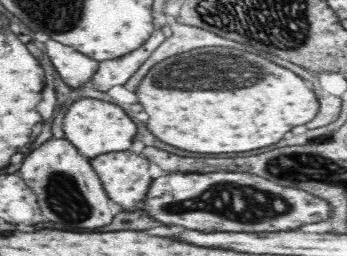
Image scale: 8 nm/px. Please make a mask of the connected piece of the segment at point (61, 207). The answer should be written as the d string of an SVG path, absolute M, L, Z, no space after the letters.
M51 138L35 148L17 170L17 174L35 192L41 212L49 222L59 224L59 230L93 230L113 220L120 206L108 197L103 183L91 166L90 160L66 138Z

